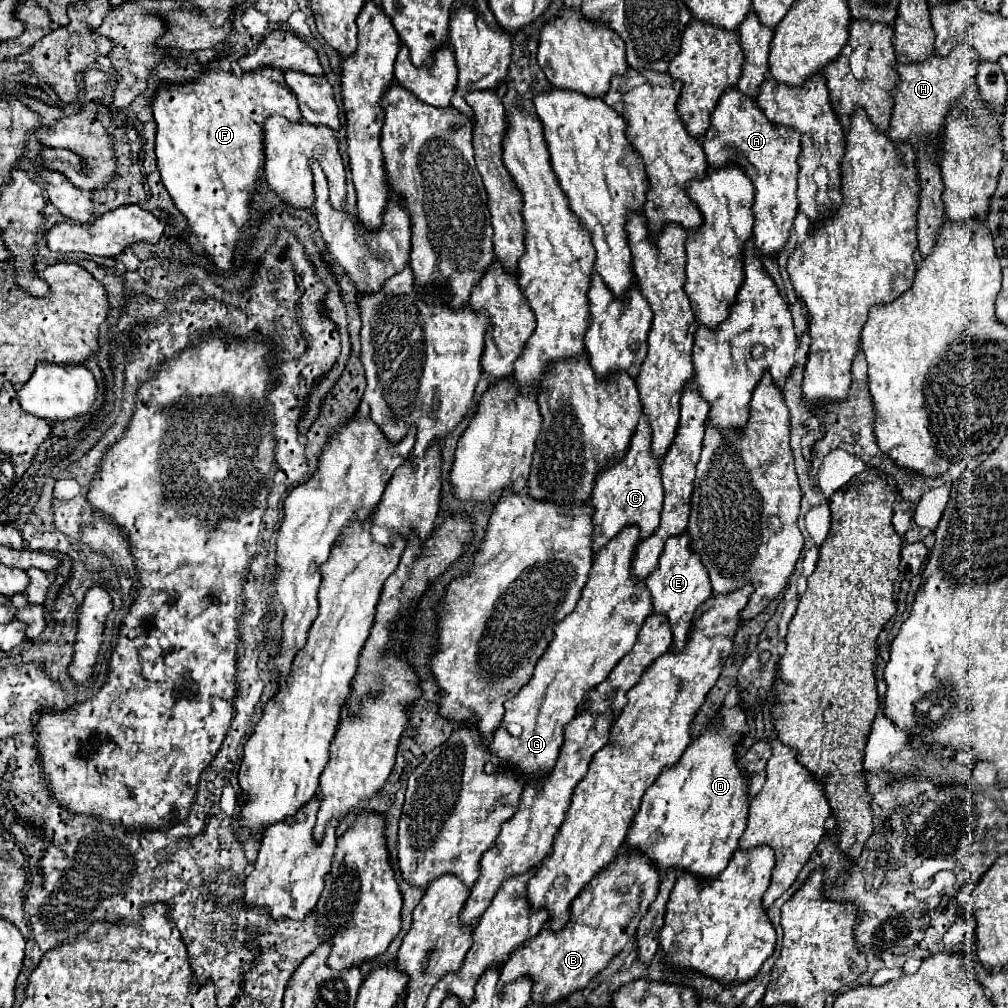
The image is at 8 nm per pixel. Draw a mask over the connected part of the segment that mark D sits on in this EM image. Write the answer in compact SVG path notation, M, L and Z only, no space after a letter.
M720 706L718 708L720 722L710 722L708 734L700 734L698 738L692 738L690 746L684 750L682 758L664 770L658 780L644 792L642 806L632 822L632 828L628 832L626 844L630 848L642 850L658 868L676 868L678 872L688 870L702 878L714 878L718 876L730 862L730 856L738 848L740 834L746 828L746 816L748 816L748 790L746 790L746 772L742 772L736 762L736 748L742 742L744 734L748 732L748 716L744 708L732 706Z

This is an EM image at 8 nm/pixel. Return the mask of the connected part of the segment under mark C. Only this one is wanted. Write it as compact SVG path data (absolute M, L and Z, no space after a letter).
M640 418L638 430L630 440L630 450L626 452L626 458L622 458L622 462L614 462L610 470L602 470L602 474L598 474L598 482L594 484L590 498L590 504L594 508L594 552L628 524L640 526L642 538L648 538L650 532L658 528L664 502L660 462L660 458L650 456L650 426L646 426L646 418Z

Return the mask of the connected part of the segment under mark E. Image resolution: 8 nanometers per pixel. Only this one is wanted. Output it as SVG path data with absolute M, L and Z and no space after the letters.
M684 532L680 536L672 536L668 538L666 546L664 546L664 554L660 556L660 564L658 568L648 574L646 578L646 586L652 592L652 602L654 602L654 612L668 616L670 626L672 626L672 634L674 634L674 644L672 650L682 650L692 626L692 616L696 612L696 608L710 598L712 594L712 586L710 586L710 578L706 568L702 566L698 554L692 548L690 542L690 534Z

